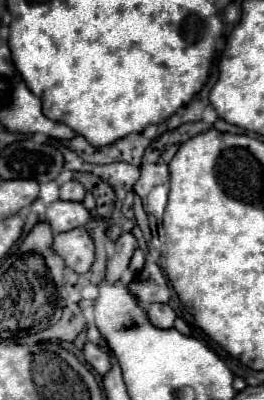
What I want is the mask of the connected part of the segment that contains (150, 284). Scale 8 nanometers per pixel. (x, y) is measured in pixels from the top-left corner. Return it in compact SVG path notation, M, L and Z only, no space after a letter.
M147 262L141 272L135 274L135 278L127 284L127 290L143 306L151 302L169 302L171 298L167 278L163 270L153 262Z

